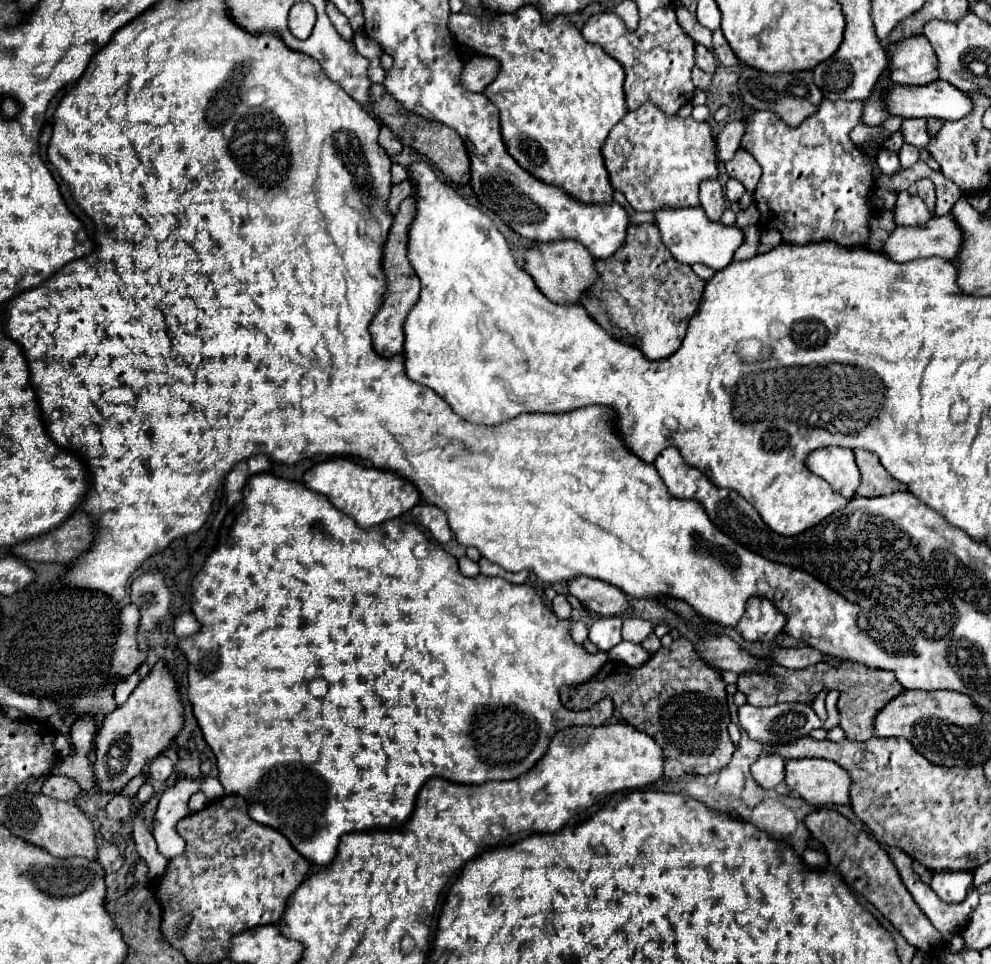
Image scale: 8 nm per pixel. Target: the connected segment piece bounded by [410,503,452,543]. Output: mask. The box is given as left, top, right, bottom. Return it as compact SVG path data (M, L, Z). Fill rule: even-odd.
M418 503L410 515L420 523L424 525L438 543L448 543L452 539L452 531L448 527L448 521L446 521L446 513L436 509L434 505L426 505L426 503Z

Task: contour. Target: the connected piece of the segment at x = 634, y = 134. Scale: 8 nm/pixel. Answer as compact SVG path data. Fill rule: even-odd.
M654 105L628 111L608 135L602 155L612 187L626 195L634 211L700 207L700 183L718 179L716 141L708 123L698 123L692 117L666 117Z

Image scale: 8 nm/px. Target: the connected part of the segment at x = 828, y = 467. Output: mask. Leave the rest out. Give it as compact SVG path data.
M828 447L818 449L806 461L808 469L826 479L836 493L844 499L852 499L860 485L860 471L854 461L854 453L850 449Z

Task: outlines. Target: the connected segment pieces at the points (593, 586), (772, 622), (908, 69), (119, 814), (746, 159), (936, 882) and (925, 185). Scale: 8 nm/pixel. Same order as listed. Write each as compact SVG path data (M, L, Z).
M576 577L576 581L568 583L570 595L578 597L588 609L596 611L604 617L616 617L632 609L626 595L614 585L604 585L600 581L592 581L592 577Z
M752 597L736 631L746 641L774 641L782 633L784 621L786 617L768 599Z
M924 35L890 47L890 79L896 85L928 85L940 79L938 57Z
M116 795L106 807L106 817L112 821L126 821L132 813L132 801L134 801L132 797Z
M738 149L736 155L726 163L726 171L732 179L738 179L740 183L744 183L746 191L754 193L760 177L762 177L762 169L758 165L758 161L748 155L744 149Z
M934 871L930 881L932 891L948 903L962 901L970 885L972 885L972 871Z
M920 179L916 185L918 185L918 195L922 197L922 201L930 209L934 209L934 199L936 199L936 195L934 195L934 183L930 179Z

